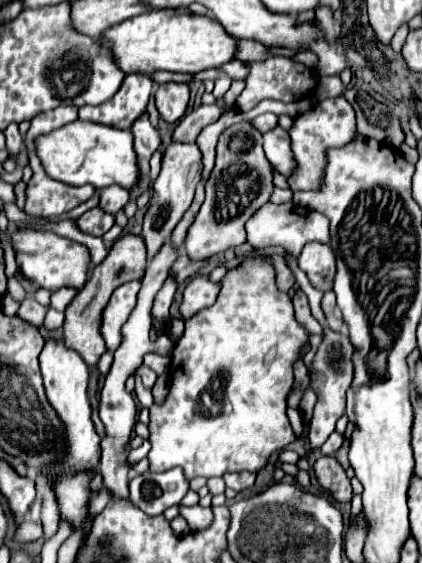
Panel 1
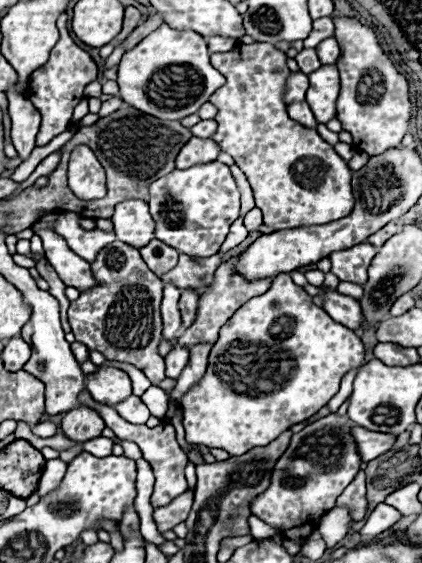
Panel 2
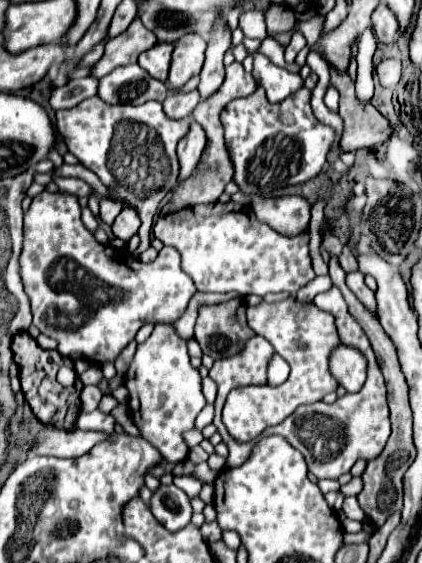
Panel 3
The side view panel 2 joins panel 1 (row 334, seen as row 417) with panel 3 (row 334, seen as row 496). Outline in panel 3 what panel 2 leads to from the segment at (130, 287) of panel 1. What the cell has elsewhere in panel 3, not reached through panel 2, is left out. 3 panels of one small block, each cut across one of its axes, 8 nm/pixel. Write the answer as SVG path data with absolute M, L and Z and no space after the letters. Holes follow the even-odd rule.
M170 324L154 326L150 338L138 344L136 354L126 372L124 386L130 392L128 408L140 436L160 450L166 462L180 464L188 458L188 446L184 442L184 432L194 428L198 412L204 408L206 400L200 388L200 374L190 364L188 348L182 338L178 338Z

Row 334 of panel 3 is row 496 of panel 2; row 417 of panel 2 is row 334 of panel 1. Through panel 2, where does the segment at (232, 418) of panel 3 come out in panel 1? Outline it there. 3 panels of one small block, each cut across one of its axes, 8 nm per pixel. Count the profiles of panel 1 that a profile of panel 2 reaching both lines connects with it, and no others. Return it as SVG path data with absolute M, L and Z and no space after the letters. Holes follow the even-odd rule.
M324 328L324 340L314 356L314 372L312 372L312 382L310 386L318 394L318 402L314 408L314 416L310 420L310 432L308 432L308 442L310 450L320 450L320 446L326 442L326 438L334 432L336 420L344 414L346 408L346 390L352 382L352 344L348 340L346 332L332 332L330 328Z

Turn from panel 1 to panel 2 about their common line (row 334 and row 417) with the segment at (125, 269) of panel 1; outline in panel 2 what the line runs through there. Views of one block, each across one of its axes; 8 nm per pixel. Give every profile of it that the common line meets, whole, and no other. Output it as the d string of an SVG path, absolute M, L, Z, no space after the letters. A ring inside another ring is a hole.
M80 406L80 408L74 408L64 414L60 428L70 440L86 442L86 440L102 434L104 424L102 424L100 414L94 408Z

